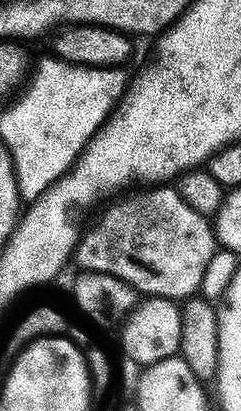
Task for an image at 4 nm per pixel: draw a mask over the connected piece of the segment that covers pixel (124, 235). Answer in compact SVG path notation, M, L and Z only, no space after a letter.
M167 184L158 188L143 188L140 194L131 194L113 203L100 216L99 223L83 236L78 239L73 254L74 261L79 261L80 271L120 278L147 298L194 299L203 289L209 260L213 260L217 252L214 225L204 215L193 212L193 208L189 208L189 204L179 195L178 189Z

